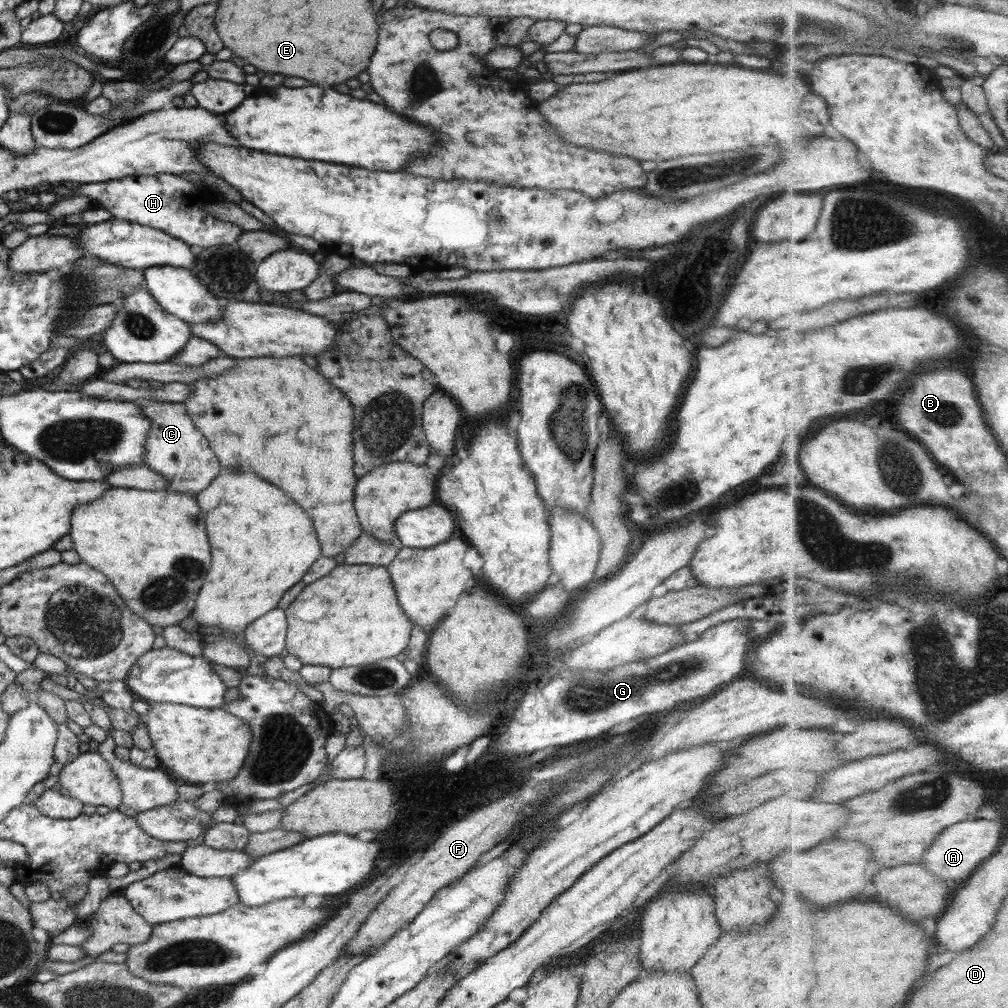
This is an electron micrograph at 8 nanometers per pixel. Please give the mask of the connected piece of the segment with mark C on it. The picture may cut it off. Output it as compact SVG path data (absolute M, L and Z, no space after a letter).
M158 399L136 400L144 416L151 420L145 444L143 464L169 480L170 490L195 496L222 472L219 458L210 448L208 439L196 428L183 403Z

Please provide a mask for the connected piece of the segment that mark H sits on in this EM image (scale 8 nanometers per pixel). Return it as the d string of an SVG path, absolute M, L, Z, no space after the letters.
M125 176L118 180L84 183L79 190L80 193L76 194L88 196L92 208L105 208L119 222L133 222L167 232L192 248L234 244L243 231L238 225L216 219L200 208L214 201L224 201L222 193L213 191L208 185L192 184L191 180L186 180L183 176Z

